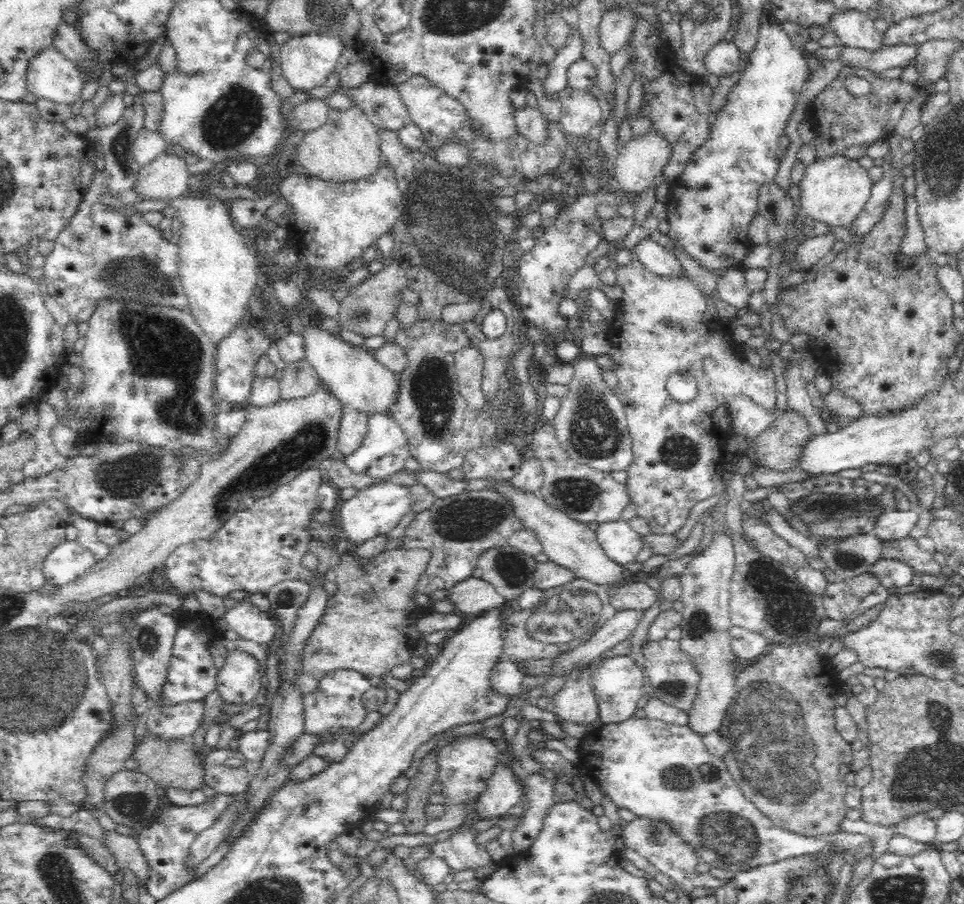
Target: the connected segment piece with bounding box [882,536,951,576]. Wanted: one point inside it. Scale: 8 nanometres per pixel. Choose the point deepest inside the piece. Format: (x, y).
(907, 550)

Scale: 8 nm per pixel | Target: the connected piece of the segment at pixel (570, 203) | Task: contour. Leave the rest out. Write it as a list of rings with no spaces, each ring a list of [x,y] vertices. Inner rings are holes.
[[[599,189],[594,193],[585,192],[572,200],[562,198],[560,215],[552,228],[544,229],[540,238],[535,239],[534,246],[523,252],[517,264],[515,285],[519,288],[520,307],[525,324],[535,325],[540,331],[555,337],[566,330],[567,320],[559,314],[564,283],[570,280],[578,269],[586,266],[586,258],[602,242],[602,236],[588,227],[588,222],[596,217],[596,208],[600,204],[617,206],[624,199],[607,189]]]

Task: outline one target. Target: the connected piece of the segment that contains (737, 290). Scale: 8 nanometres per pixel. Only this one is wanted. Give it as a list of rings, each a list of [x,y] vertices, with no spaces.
[[[728,268],[717,274],[717,290],[721,300],[739,312],[748,308],[750,291],[744,287],[744,272],[737,268]]]

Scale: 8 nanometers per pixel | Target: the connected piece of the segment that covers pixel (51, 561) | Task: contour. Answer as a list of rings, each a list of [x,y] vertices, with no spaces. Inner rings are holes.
[[[65,540],[46,554],[42,561],[42,572],[46,582],[55,586],[74,580],[96,561],[93,550],[75,540]]]

